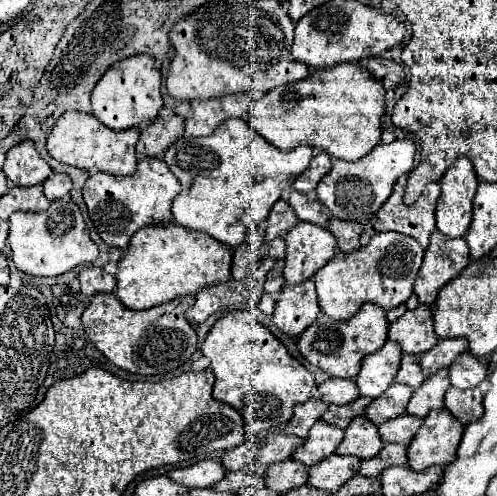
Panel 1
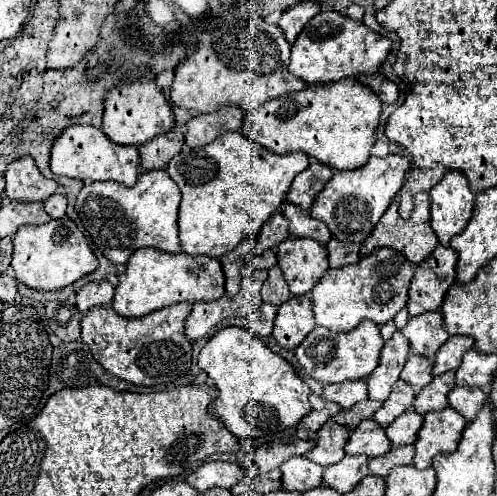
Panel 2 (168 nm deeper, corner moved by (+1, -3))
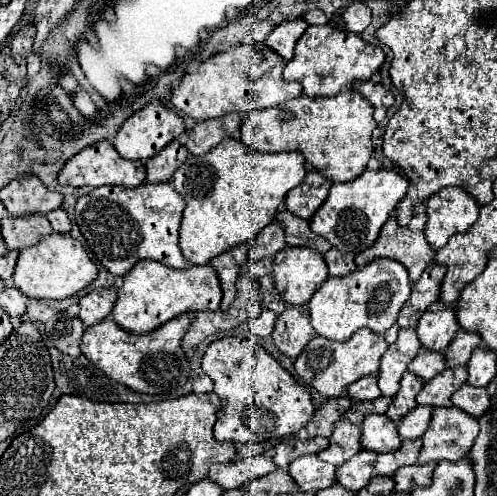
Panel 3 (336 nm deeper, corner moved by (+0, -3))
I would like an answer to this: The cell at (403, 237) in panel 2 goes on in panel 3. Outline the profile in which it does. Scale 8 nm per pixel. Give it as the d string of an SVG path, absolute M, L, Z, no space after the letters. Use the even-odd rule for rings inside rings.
M417 203L417 207L413 207L413 219L411 219L411 223L409 223L407 227L397 225L395 217L391 217L391 219L385 223L385 227L381 229L381 235L377 237L377 243L373 243L373 247L369 247L369 251L365 251L365 253L361 253L361 255L355 257L357 267L363 267L363 265L371 263L373 259L381 259L381 257L393 259L393 261L399 261L399 263L407 269L409 281L411 281L411 283L417 283L417 279L421 277L421 273L425 271L425 267L433 263L433 255L435 255L435 251L429 247L429 243L427 243L427 239L425 239L425 233L423 233L425 223L427 223L427 213L425 213L425 209L427 209L425 203Z

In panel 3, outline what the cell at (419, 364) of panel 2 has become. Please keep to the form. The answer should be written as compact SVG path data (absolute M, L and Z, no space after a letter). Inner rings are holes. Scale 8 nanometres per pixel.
M425 347L409 363L409 371L413 371L415 375L421 375L425 381L429 381L429 379L437 377L439 373L443 373L445 367L447 367L445 355L439 353L439 351L427 351Z

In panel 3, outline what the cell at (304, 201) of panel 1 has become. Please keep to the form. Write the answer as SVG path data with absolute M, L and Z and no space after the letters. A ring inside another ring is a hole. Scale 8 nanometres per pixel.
M287 209L277 211L275 219L285 229L285 239L289 247L317 247L317 235L313 235L309 221L297 219L297 215L289 213Z

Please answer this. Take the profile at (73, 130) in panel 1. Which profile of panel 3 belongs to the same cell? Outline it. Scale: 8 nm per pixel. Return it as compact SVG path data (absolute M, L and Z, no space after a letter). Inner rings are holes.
M109 141L95 143L93 147L87 147L81 151L81 155L75 155L75 159L69 159L65 163L61 175L59 175L61 185L71 185L71 187L101 187L101 185L121 185L121 187L137 187L145 183L145 165L143 163L133 163L129 159L123 159L115 147Z

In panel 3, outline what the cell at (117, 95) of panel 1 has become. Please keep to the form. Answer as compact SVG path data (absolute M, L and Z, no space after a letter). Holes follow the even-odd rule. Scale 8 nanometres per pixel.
M153 101L123 123L123 127L117 131L117 137L115 137L113 145L121 153L121 157L125 157L125 159L147 161L153 155L157 155L163 147L167 147L173 139L177 139L183 131L185 131L183 117L177 115L175 111L167 109L163 103Z

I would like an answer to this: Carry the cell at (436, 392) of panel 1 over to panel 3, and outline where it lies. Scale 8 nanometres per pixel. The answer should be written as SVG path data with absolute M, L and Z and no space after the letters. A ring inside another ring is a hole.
M451 367L445 369L435 379L427 381L421 393L417 395L419 405L431 405L431 407L451 407L451 395L467 383L467 367Z

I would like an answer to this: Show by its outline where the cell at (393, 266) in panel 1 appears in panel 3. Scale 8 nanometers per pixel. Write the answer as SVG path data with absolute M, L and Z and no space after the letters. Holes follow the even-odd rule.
M375 259L373 263L345 275L345 277L327 277L327 281L313 293L313 299L307 303L309 307L309 317L311 317L311 325L315 329L317 335L331 339L331 341L347 341L351 339L351 335L357 329L371 329L373 333L385 333L395 321L397 315L401 311L401 307L405 305L405 301L411 295L411 283L409 283L409 273L401 267L401 263L397 261L387 261L387 259Z

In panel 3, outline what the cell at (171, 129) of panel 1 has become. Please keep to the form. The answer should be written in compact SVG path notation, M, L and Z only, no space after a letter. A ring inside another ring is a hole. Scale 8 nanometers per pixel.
M179 141L169 143L169 147L165 147L165 151L161 151L161 155L145 161L147 183L171 181L173 173L177 171L177 167L181 167L181 163L185 163L187 155L189 155L189 151Z

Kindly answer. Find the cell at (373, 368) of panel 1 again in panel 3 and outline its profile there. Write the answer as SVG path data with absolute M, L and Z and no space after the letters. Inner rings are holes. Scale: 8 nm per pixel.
M401 329L397 341L389 345L385 355L381 357L379 389L383 395L393 397L399 391L399 381L419 349L421 349L421 341L417 339L415 329Z

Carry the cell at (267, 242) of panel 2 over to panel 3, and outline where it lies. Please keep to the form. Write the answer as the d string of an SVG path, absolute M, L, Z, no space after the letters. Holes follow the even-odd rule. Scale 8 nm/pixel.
M277 221L269 223L265 231L257 237L248 248L250 260L255 262L262 258L273 258L277 251L285 249L285 235L281 231L281 225Z

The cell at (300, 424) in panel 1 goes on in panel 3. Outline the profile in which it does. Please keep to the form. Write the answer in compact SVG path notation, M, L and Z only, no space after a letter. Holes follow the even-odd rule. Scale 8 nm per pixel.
M335 397L335 399L329 399L327 403L321 405L319 411L313 413L313 419L311 423L305 427L309 437L317 437L317 435L323 435L323 437L329 437L335 429L335 423L339 419L343 419L345 411L351 407L351 399L349 397Z

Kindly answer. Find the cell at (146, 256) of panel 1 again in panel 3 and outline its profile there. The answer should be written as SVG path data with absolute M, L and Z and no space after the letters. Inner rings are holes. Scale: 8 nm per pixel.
M143 259L125 277L121 289L117 289L117 301L113 307L113 321L129 333L151 333L163 323L175 319L187 311L217 311L221 301L221 285L211 265L191 265L189 269L177 271L163 267L157 261Z

